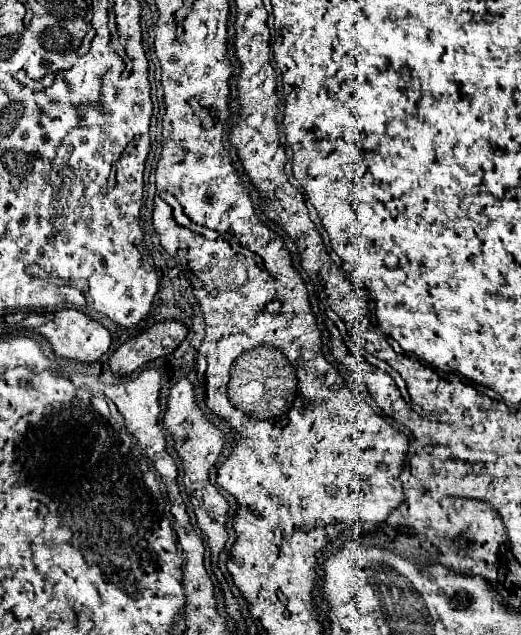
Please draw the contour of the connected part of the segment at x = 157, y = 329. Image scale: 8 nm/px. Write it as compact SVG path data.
M179 320L153 324L137 338L123 342L111 356L111 370L119 376L131 376L139 366L173 352L187 336L187 326Z

